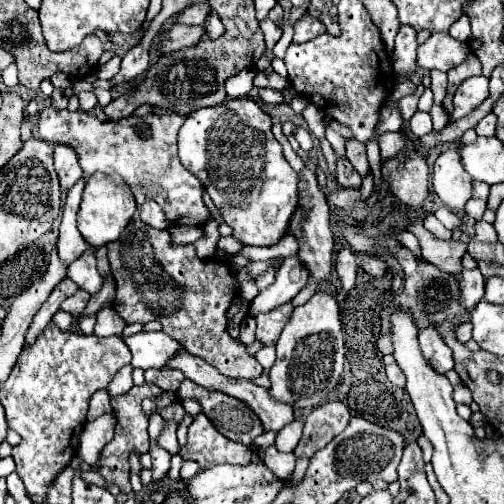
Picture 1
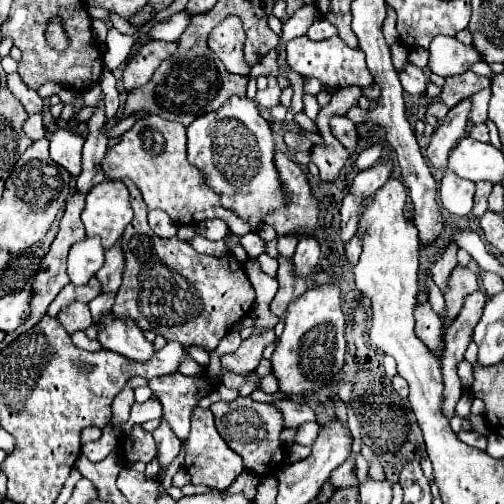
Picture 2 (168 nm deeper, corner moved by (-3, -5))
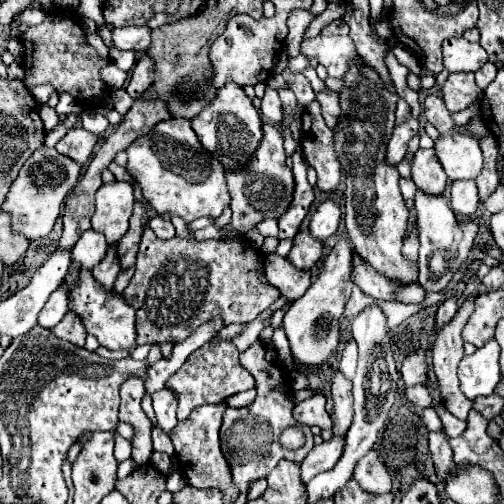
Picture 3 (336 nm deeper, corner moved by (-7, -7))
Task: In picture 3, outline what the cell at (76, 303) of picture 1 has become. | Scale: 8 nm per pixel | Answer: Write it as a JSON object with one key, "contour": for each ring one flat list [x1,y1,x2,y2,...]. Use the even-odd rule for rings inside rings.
{"contour":[[66,312,66,316,58,322,58,326,52,328,52,332,56,332,56,336,62,340,68,340,76,346,84,346,84,340,86,340,84,324,74,312]]}

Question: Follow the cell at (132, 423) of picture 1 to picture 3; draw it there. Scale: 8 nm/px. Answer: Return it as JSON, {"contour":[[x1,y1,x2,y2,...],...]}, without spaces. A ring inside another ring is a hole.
{"contour":[[154,432,152,434,152,442,154,442,154,450,158,450,158,452,166,452,168,456,170,454,174,454,174,448,172,448,172,440,164,434,164,432]]}

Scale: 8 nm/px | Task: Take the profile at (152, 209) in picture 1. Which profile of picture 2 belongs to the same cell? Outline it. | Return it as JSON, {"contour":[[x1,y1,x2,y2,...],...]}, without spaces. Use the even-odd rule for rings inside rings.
{"contour":[[150,210,148,212,148,224,154,230,154,234,160,236,160,238,172,238,178,232,178,224,174,224,168,218,168,214,164,214,160,210]]}

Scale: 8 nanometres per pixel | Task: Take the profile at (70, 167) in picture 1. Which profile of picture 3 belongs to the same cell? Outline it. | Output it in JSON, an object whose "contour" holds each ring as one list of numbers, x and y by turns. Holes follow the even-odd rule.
{"contour":[[78,126,78,128,70,128,66,132,66,136,56,144,56,150,62,156,68,156,72,160,78,160,84,166,88,162,90,154,92,154,92,148,94,148,96,140,98,140,96,134,90,134,84,128]]}

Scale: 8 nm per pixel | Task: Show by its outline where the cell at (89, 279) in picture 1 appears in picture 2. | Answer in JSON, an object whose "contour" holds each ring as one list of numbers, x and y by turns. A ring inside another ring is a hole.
{"contour":[[84,238,70,248,68,276,72,284,84,284,104,264,104,248,100,238]]}

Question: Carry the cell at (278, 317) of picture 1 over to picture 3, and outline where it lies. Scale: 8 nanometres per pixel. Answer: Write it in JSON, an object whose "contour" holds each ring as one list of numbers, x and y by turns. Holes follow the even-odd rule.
{"contour":[[300,232,294,238,294,246,288,254,288,260,300,270,312,270,320,260,320,256,322,256,322,242,312,238,308,232]]}

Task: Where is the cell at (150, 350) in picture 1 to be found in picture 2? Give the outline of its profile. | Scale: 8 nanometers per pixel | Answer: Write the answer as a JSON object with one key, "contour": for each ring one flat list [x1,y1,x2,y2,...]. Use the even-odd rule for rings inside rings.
{"contour":[[112,312,100,316,98,320,98,342,102,348,118,352,136,362,144,362,154,354,152,342,144,338,136,322,126,316,114,316]]}

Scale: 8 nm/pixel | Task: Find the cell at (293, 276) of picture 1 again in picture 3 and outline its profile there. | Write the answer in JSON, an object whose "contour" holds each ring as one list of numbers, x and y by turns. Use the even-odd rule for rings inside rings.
{"contour":[[324,200,310,220,310,232,316,240,330,238,340,222,340,208,332,200]]}

